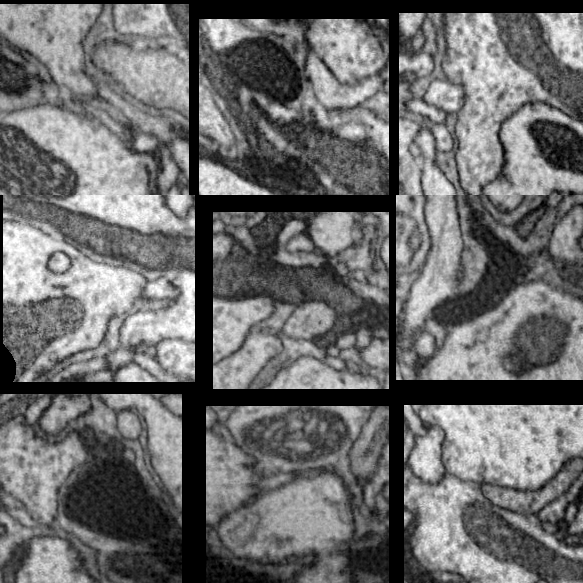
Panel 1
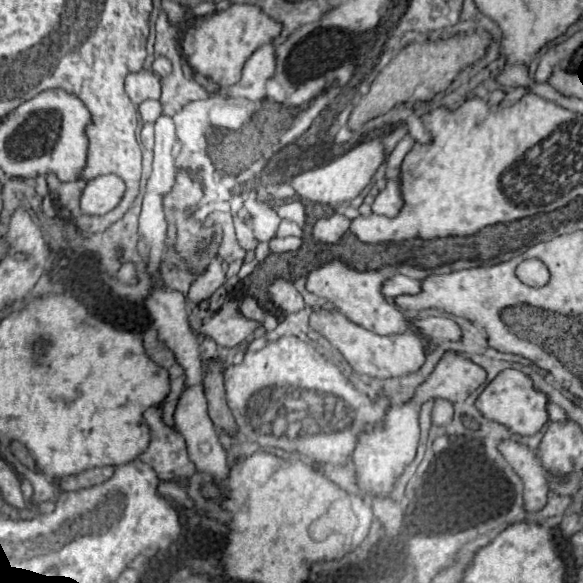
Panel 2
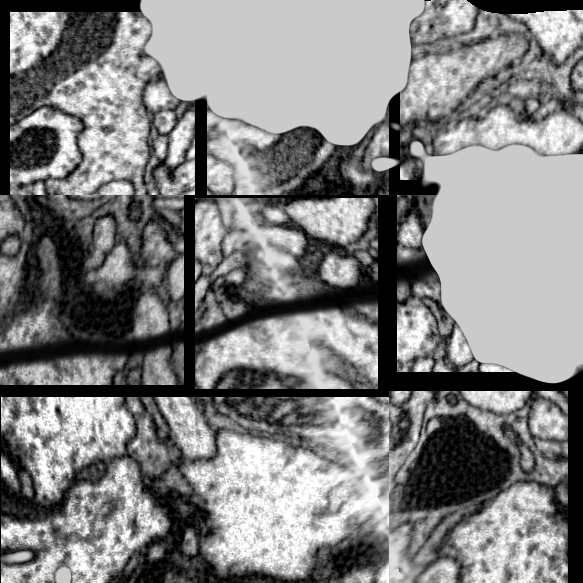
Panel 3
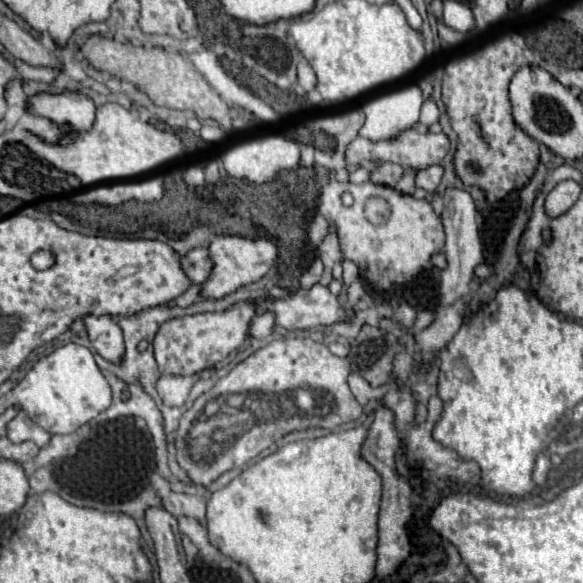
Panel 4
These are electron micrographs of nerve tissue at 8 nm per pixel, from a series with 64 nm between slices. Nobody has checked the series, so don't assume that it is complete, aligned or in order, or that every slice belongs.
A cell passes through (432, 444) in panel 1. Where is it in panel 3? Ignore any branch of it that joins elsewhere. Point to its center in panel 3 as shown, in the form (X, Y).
(153, 455)

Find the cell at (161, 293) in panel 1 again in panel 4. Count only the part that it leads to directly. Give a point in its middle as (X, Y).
(196, 264)

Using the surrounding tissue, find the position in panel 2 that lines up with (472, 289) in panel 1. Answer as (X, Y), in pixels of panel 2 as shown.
(117, 298)

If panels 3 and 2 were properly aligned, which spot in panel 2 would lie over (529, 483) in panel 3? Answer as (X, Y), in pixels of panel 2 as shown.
(536, 513)

